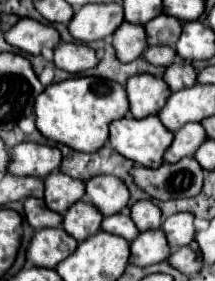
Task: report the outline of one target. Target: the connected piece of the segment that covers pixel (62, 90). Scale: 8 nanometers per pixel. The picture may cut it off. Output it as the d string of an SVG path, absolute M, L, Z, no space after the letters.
M78 76L50 84L34 102L36 128L42 132L42 136L66 144L78 152L94 152L104 146L108 140L108 124L124 118L126 112L128 102L124 86L94 76Z

